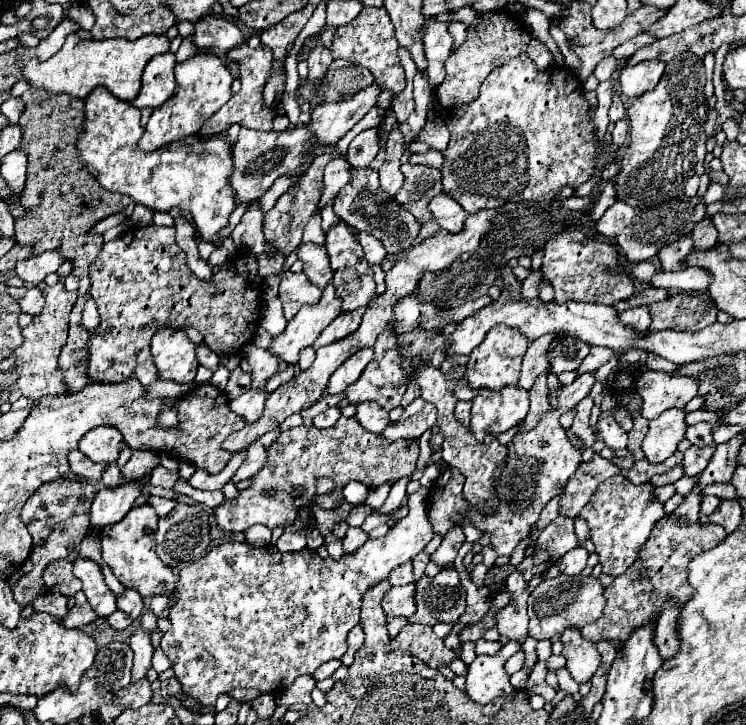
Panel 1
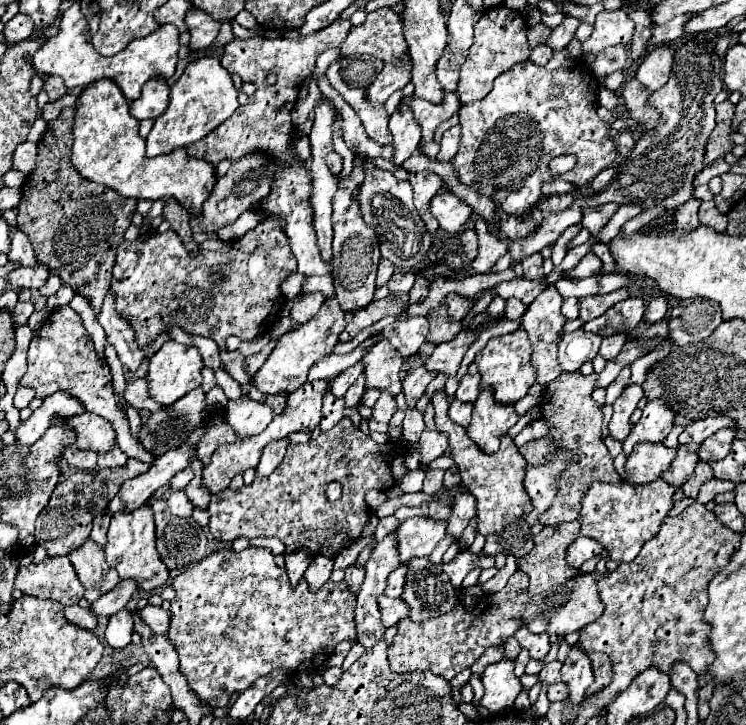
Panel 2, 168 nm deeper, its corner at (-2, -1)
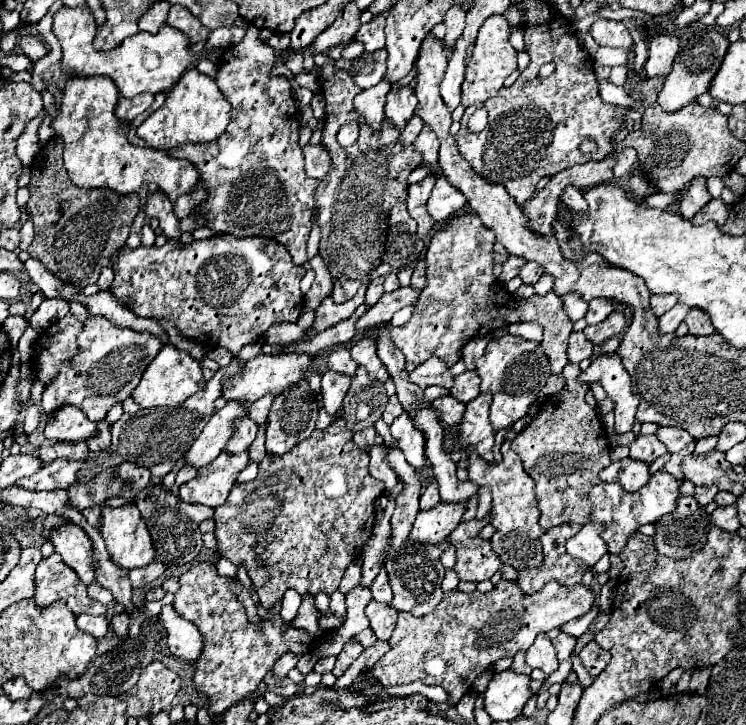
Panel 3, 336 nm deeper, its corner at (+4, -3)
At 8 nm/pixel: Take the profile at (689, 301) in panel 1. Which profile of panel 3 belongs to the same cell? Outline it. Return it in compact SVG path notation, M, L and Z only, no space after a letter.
M690 309L690 313L686 315L684 321L686 321L688 329L690 329L690 335L712 335L714 333L712 321L700 309Z

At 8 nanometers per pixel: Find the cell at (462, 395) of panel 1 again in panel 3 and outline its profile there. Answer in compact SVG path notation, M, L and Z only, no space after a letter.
M466 371L462 375L454 377L454 385L450 389L450 395L456 397L462 403L470 403L480 395L480 377L476 371Z

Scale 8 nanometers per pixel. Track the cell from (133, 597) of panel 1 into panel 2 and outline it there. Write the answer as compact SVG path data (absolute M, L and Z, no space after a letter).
M146 605L142 609L136 611L136 615L154 631L154 633L168 633L168 619L170 615L162 609L162 607L154 607L154 605Z

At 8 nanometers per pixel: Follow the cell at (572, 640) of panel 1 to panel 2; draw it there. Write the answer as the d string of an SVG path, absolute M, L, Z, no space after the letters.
M578 645L570 649L568 659L562 665L562 681L570 687L570 703L574 707L584 701L588 687L594 683L592 661Z

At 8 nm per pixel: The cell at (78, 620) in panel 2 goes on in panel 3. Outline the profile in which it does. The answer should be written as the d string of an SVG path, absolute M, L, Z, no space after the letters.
M78 615L78 627L90 635L94 635L96 639L106 637L110 625L106 617L92 617L92 615Z

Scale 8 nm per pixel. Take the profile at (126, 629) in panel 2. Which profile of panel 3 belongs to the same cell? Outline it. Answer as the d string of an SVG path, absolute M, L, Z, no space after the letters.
M114 613L114 617L110 619L110 627L118 637L126 637L128 635L128 615L126 613Z

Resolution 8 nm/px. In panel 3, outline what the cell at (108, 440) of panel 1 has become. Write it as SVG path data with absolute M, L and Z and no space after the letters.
M74 405L60 407L44 429L46 439L54 439L54 441L80 441L92 437L94 433L96 433L96 423L92 423Z

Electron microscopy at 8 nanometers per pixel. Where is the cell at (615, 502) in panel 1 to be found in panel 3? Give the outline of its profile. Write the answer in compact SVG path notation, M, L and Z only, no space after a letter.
M660 471L656 475L650 477L650 481L644 485L644 489L636 491L636 493L626 493L620 491L620 487L616 483L598 483L592 489L592 517L590 521L600 521L604 523L604 541L608 545L608 553L622 553L624 543L628 541L628 535L636 533L636 529L644 523L656 523L656 519L660 519L662 515L670 513L672 507L676 507L676 499L680 497L680 483L676 477Z

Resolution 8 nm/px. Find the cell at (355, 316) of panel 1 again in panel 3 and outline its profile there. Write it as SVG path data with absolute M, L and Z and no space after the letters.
M400 287L392 293L384 293L382 299L360 317L360 321L356 323L356 331L366 331L380 323L390 323L392 315L398 309L412 305L418 299L418 295L420 295L420 291L414 287Z

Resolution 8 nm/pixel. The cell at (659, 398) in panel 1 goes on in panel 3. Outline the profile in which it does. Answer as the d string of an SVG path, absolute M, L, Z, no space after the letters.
M638 435L630 445L630 457L644 463L654 463L658 457L666 453L666 445L662 445L654 435Z

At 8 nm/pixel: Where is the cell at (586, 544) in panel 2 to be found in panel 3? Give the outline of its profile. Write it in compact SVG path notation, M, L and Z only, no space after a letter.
M590 521L586 523L580 533L576 533L572 539L568 539L566 549L572 557L584 561L588 567L594 567L596 561L606 553L606 543L602 541L604 523Z

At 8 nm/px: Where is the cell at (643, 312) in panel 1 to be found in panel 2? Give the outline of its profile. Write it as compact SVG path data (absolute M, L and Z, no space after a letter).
M656 297L656 299L652 299L652 301L648 303L642 321L644 321L646 325L654 325L654 323L666 319L666 313L668 313L668 301L666 301L664 297Z

